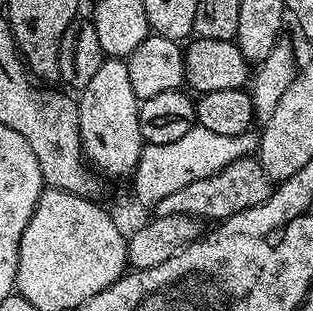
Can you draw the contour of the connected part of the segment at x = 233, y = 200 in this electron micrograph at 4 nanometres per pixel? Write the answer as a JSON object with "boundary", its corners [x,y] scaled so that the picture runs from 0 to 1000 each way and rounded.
{"boundary":[[[773,508],[661,572],[581,598],[575,611],[559,611],[559,624],[534,624],[521,650],[498,656],[495,682],[505,695],[610,695],[633,714],[703,714],[738,688],[764,688],[764,675],[802,675],[802,662],[853,650],[872,608],[859,566],[834,543],[831,511]]]}

